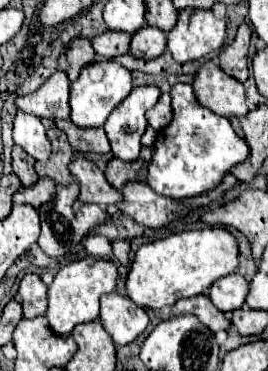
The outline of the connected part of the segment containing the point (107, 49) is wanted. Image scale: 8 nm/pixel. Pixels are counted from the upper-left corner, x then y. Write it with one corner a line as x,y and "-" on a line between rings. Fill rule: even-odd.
107,30
105,34
99,34
93,38
93,48
99,56
103,56
105,60
113,60
117,56
123,56
129,52
129,44
131,44
131,36
127,32
113,32

